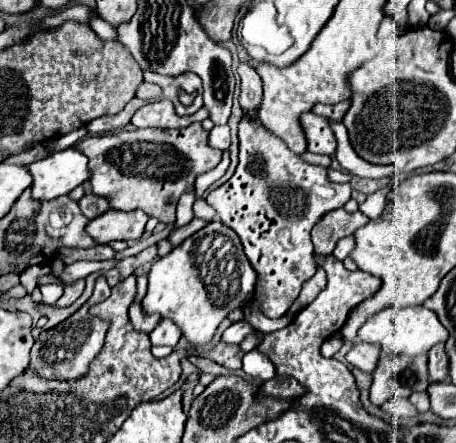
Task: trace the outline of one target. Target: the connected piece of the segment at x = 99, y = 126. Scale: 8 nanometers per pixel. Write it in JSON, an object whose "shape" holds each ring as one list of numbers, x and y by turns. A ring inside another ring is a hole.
{"shape":[[134,97,126,104,126,107,124,107,120,113,114,113,114,115,102,115,102,117,90,121,86,127,88,127,88,131,90,131,92,135,102,135,102,133,118,131,118,129,122,129,124,125,130,123,130,119,132,119,132,115,136,113,136,109,143,105,144,101]]}

